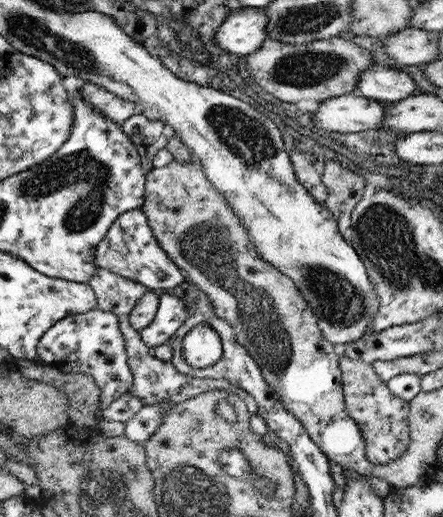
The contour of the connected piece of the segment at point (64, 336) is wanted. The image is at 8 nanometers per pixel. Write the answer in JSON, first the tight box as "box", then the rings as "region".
{"box":[37,307,135,422],"region":[[[101,307],[62,319],[41,339],[39,352],[40,359],[37,362],[41,365],[55,367],[67,373],[84,373],[95,380],[100,389],[97,422],[104,419],[103,409],[127,394],[135,385],[135,374],[128,363],[127,344],[120,331],[118,315],[106,312]]]}

